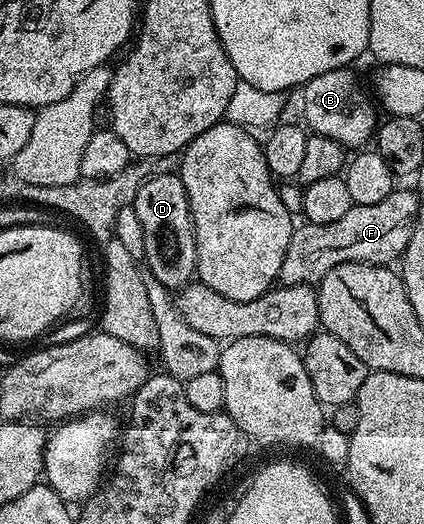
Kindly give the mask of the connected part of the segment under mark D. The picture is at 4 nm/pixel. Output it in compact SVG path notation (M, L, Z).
M180 174L160 175L151 181L147 181L143 185L143 189L139 189L132 207L135 209L135 213L139 213L139 221L143 224L144 266L149 266L150 273L165 287L180 289L189 286L197 273L197 246L195 245L191 209Z

